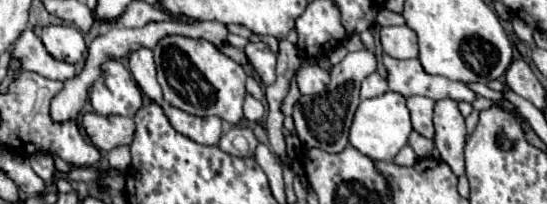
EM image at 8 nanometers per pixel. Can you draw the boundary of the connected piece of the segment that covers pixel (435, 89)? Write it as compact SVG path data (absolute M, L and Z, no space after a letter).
M383 55L383 63L389 75L387 77L389 89L401 95L425 95L437 101L453 99L457 103L459 101L473 103L477 99L477 93L473 93L465 83L425 73L419 59L399 61L399 59L391 59L389 55Z

